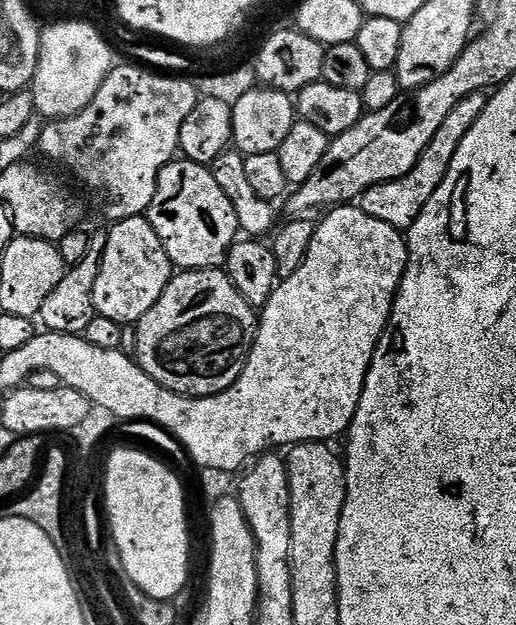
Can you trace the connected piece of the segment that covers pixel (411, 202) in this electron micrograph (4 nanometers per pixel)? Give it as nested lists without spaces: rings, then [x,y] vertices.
[[[485,92],[473,93],[460,99],[460,103],[456,103],[456,107],[452,107],[452,111],[448,111],[448,119],[444,119],[444,123],[440,123],[440,131],[436,131],[436,135],[432,135],[432,143],[428,143],[428,147],[424,147],[416,167],[412,167],[412,171],[408,171],[408,175],[404,175],[400,179],[385,181],[362,193],[360,208],[364,211],[364,215],[368,215],[372,219],[380,219],[380,223],[388,223],[392,227],[408,231],[412,227],[412,223],[416,223],[420,211],[424,211],[428,199],[432,199],[436,187],[440,187],[440,183],[444,183],[444,175],[448,175],[448,167],[452,167],[452,155],[456,155],[456,147],[460,147],[460,143],[464,143],[464,135],[468,135],[468,131],[472,131],[472,123],[476,123],[476,119],[480,119],[487,100]]]

